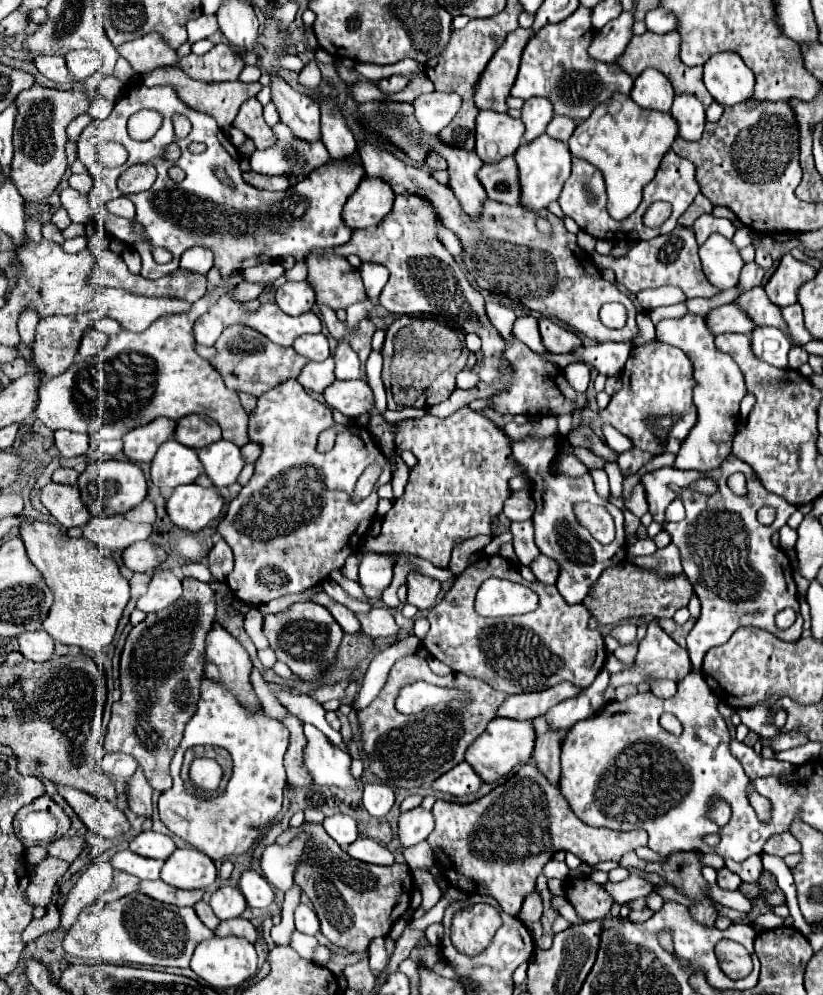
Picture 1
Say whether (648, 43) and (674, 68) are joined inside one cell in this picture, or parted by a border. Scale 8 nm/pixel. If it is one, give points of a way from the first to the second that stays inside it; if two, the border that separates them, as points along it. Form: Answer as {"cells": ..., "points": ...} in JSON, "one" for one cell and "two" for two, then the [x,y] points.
{"cells":"one","points":[[664,53]]}

